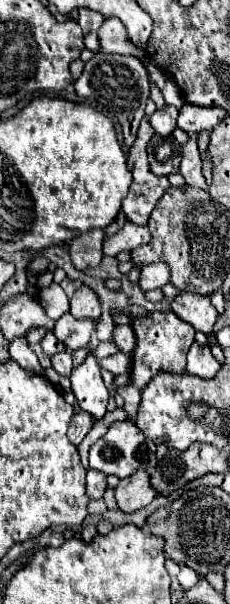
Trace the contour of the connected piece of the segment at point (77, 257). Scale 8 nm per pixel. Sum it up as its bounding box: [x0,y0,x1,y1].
[69,230,105,270]

